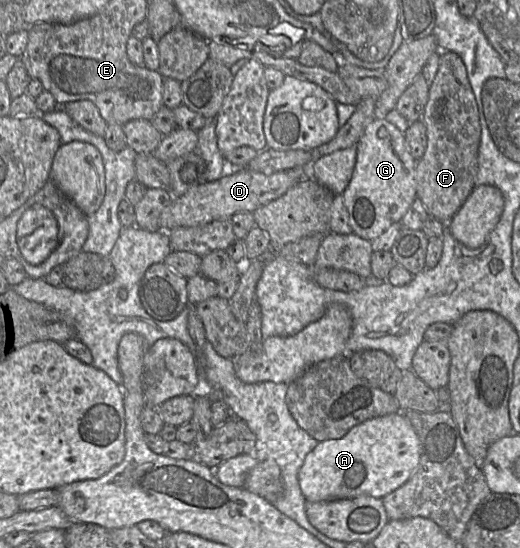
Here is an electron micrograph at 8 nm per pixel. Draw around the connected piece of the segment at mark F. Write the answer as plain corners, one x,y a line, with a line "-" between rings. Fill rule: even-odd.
441,51
439,68
430,85
429,99
422,121
426,126
427,146
424,155
416,164
416,196
423,202
428,215
446,224
455,216
476,186
478,150
481,140
481,125
475,95
468,79
466,66
455,52

